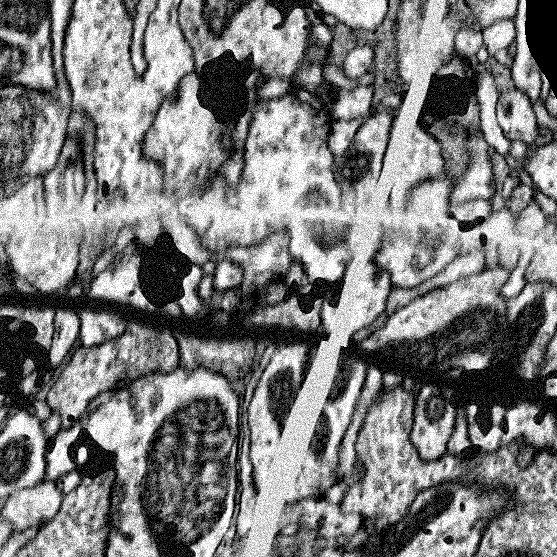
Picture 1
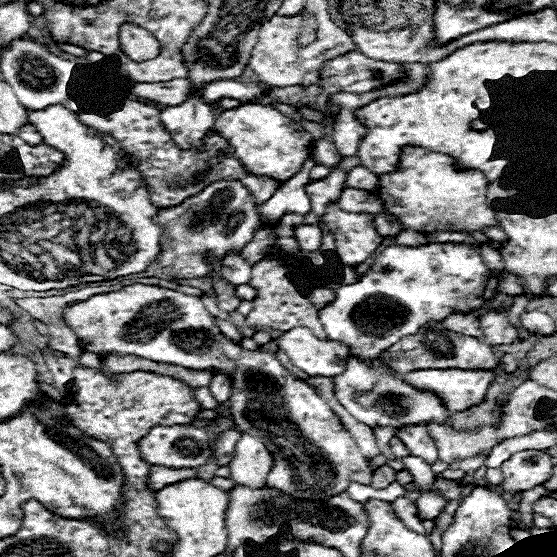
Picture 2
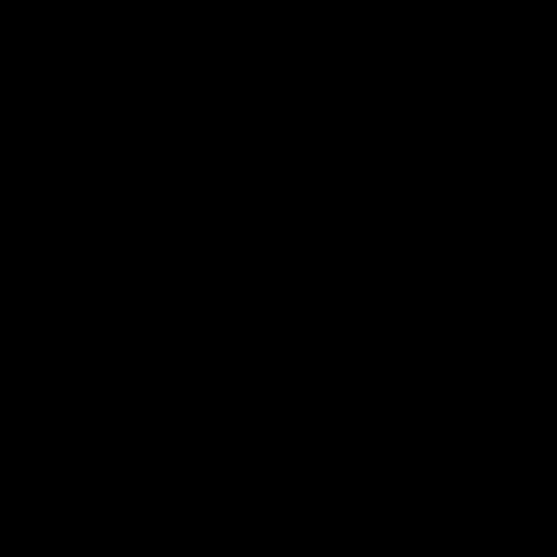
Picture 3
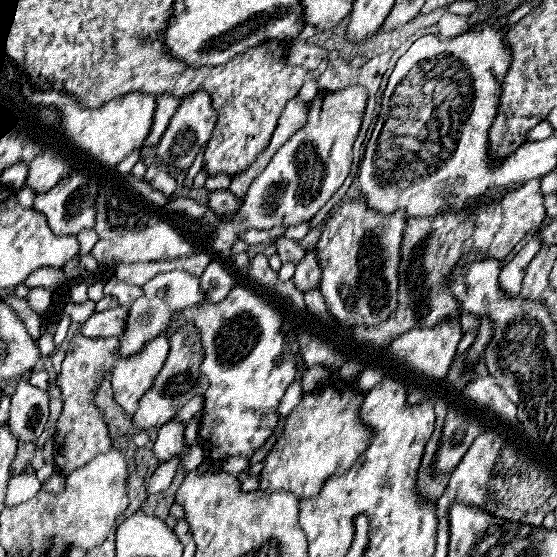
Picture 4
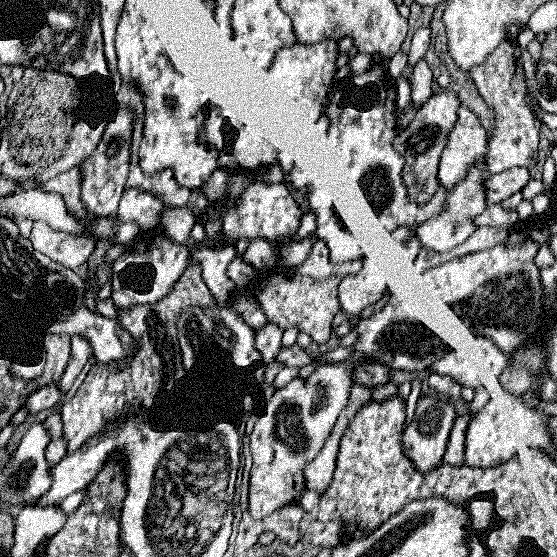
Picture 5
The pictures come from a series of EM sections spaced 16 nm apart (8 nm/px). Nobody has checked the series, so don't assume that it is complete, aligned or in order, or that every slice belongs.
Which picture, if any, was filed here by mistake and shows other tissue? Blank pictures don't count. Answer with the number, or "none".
none

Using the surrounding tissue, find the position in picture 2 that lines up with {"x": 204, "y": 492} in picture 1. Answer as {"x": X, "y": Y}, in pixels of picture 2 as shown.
{"x": 48, "y": 258}

